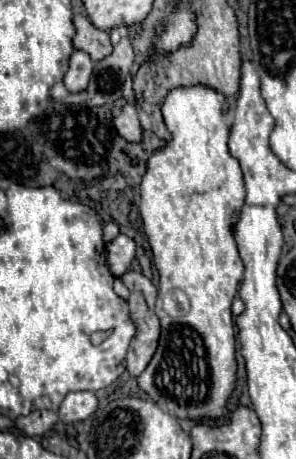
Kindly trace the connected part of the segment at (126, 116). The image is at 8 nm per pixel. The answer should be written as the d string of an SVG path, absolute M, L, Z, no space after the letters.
M126 104L120 112L120 116L114 118L114 126L122 138L128 142L138 142L142 138L142 128L138 120L138 110L134 104Z

